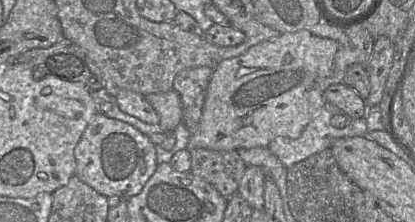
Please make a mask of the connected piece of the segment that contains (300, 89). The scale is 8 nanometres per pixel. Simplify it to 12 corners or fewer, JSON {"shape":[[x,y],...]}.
{"shape":[[321,18],[220,62],[186,149],[299,138],[357,63]]}

